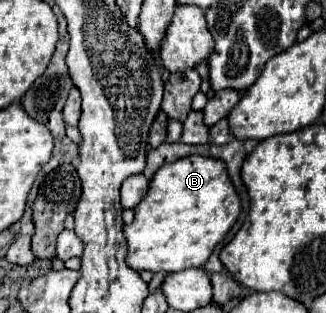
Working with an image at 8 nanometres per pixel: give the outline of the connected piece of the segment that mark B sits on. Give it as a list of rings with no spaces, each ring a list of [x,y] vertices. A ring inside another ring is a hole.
[[[194,154],[164,164],[154,174],[144,200],[134,208],[134,222],[124,226],[124,236],[128,240],[126,262],[138,272],[180,272],[186,268],[200,268],[230,232],[240,212],[242,200],[234,190],[222,160]]]

